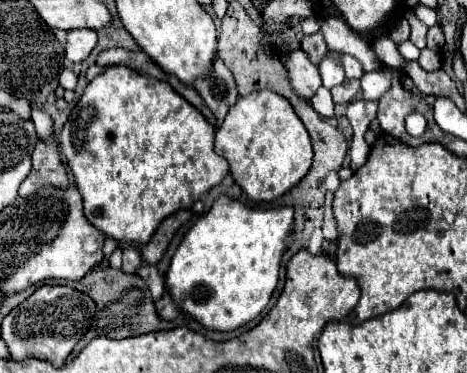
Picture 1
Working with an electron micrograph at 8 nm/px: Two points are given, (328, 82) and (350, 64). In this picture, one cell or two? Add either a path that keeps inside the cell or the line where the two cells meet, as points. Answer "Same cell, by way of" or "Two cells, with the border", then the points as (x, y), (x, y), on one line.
Two cells, with the border (326, 56), (328, 59), (338, 62), (339, 64), (342, 64), (342, 67), (345, 71), (345, 76), (347, 78)

